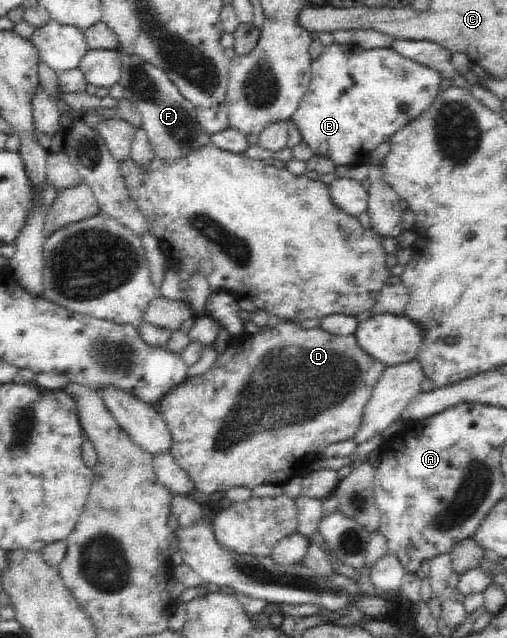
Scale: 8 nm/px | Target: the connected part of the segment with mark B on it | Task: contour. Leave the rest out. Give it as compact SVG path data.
M356 42L351 44L337 44L332 43L326 45L323 51L312 61L312 74L309 87L301 99L301 104L298 110L290 115L289 118L296 124L296 128L300 131L301 141L311 148L315 155L321 155L322 157L330 158L337 165L357 164L364 162L366 157L369 156L371 150L374 150L378 144L392 138L397 130L405 127L411 120L414 120L417 116L420 116L428 107L432 106L438 96L440 96L440 81L442 75L438 71L432 68L428 68L426 65L414 62L405 56L400 55L391 46L384 48L372 48L363 49Z

